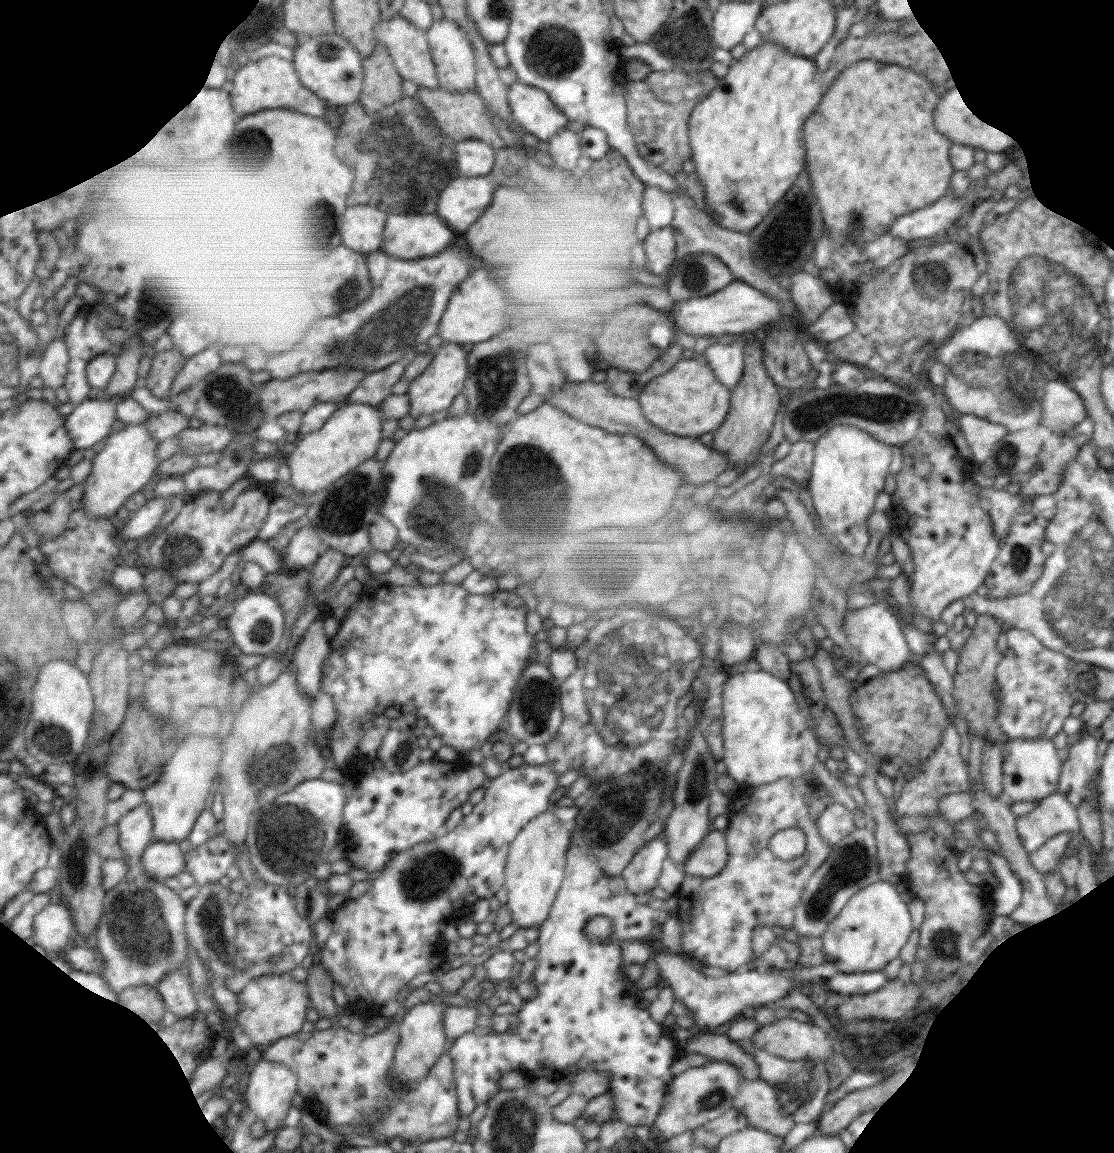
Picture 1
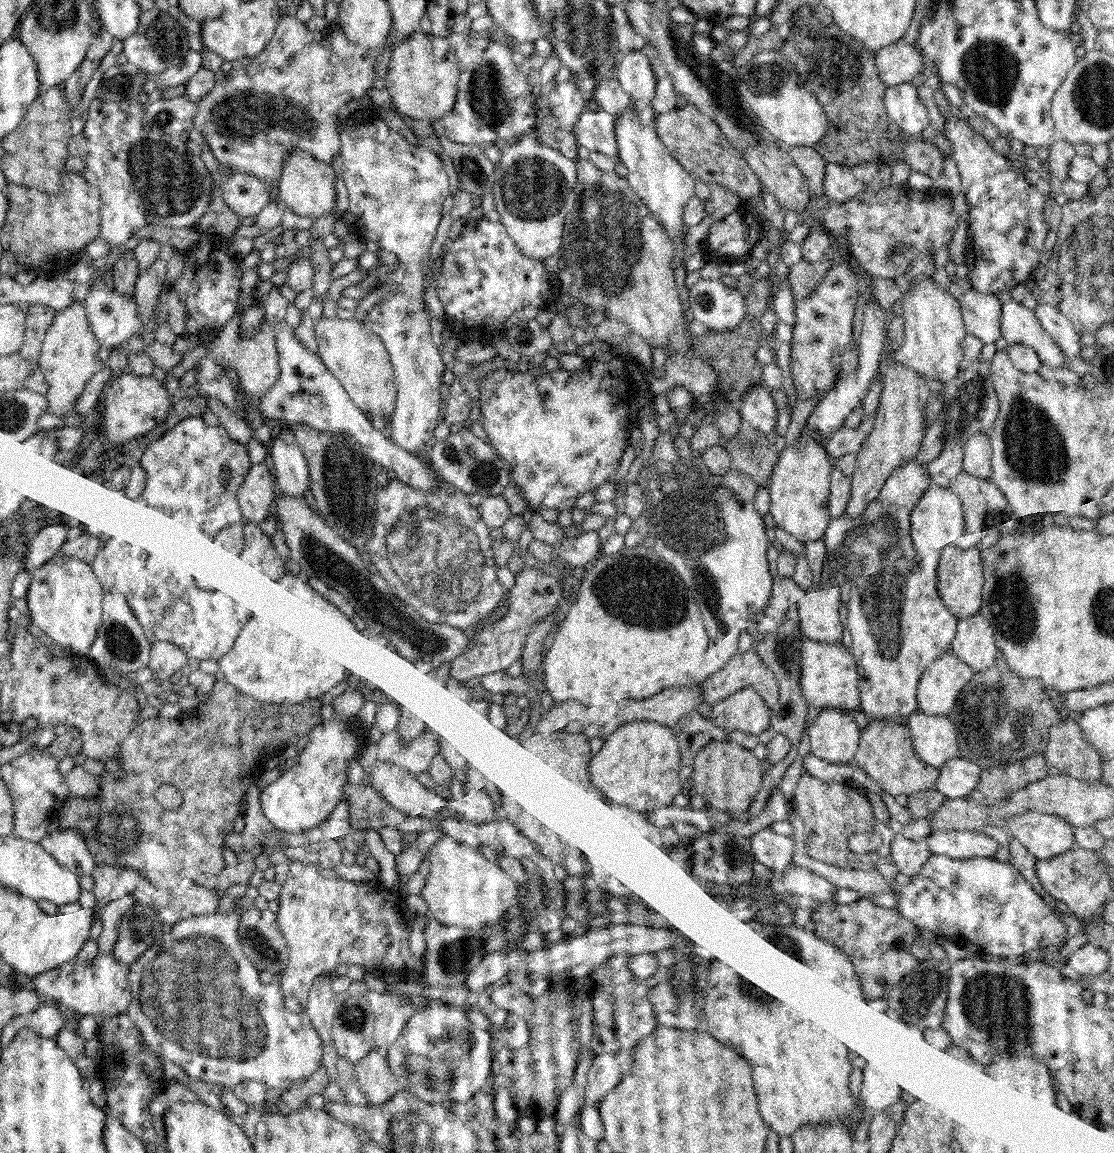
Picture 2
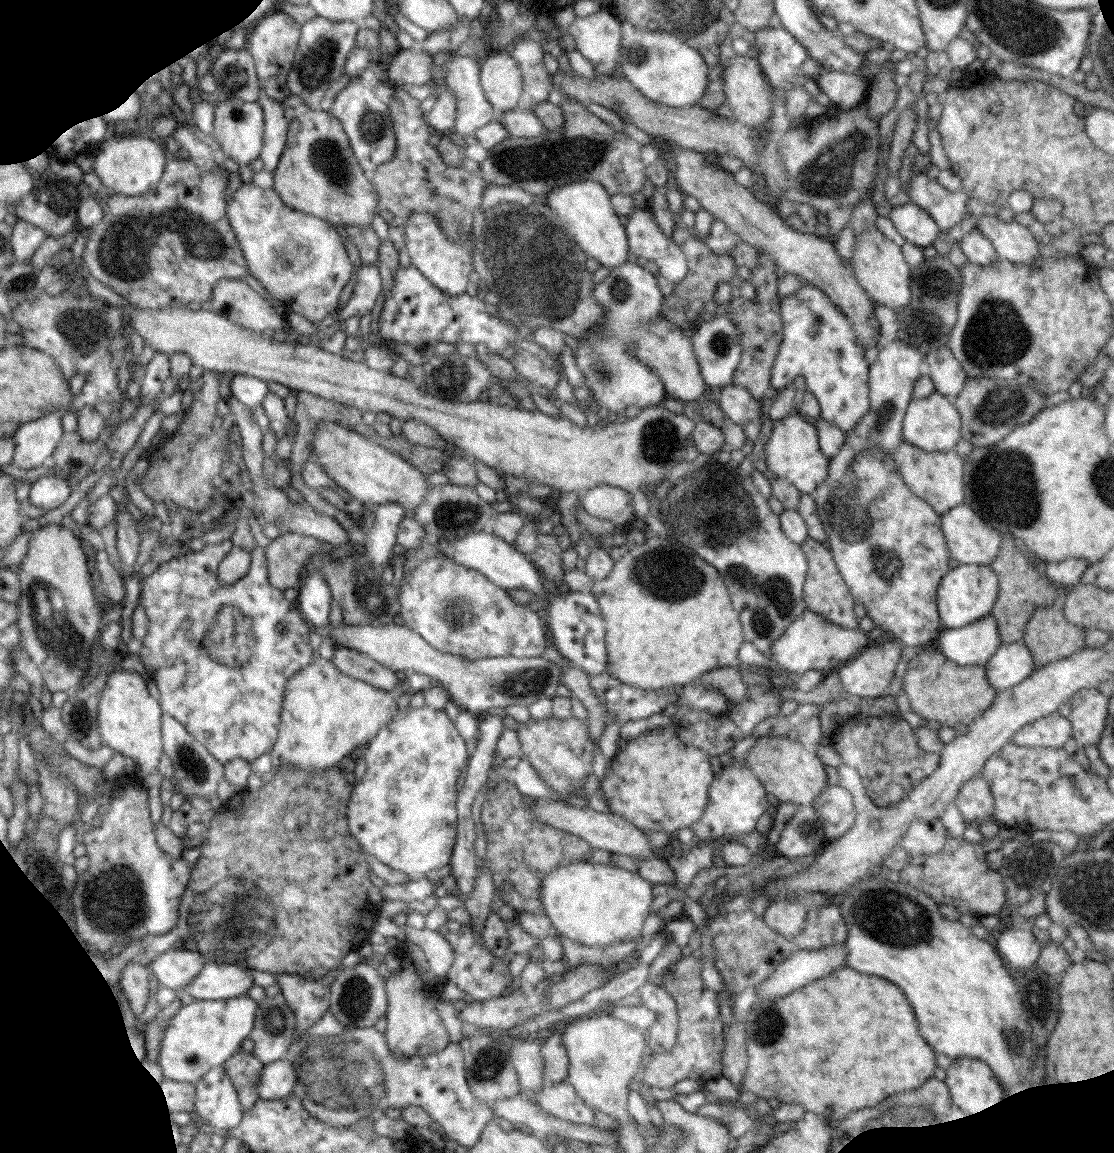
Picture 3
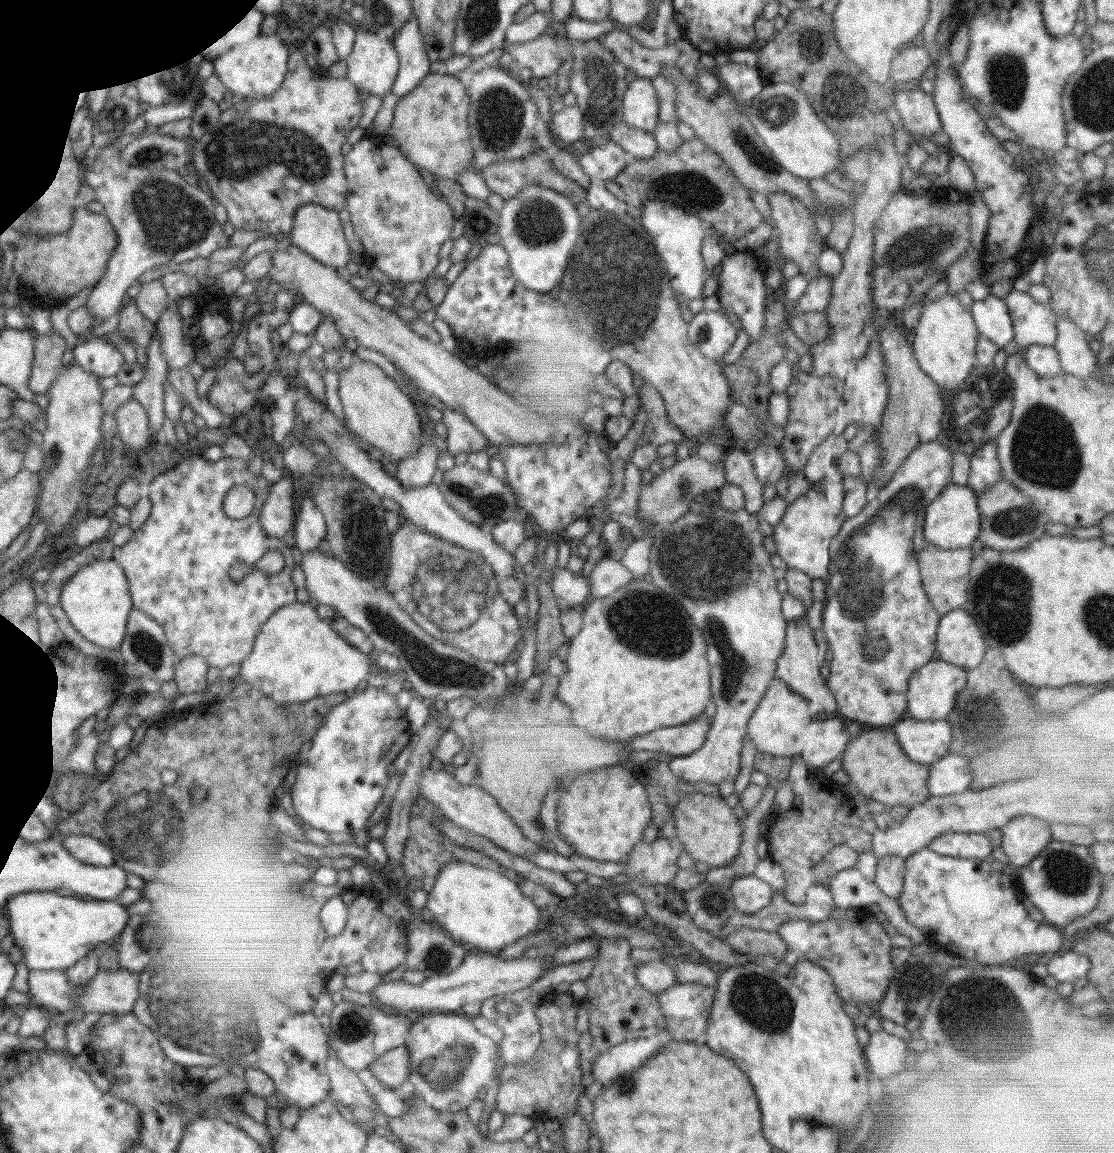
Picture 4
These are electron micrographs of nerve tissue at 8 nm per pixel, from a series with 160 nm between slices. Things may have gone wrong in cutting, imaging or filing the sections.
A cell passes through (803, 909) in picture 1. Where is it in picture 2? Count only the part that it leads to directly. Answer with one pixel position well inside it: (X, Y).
(120, 643)

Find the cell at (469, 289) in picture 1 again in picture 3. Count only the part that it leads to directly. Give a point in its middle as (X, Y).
(812, 643)

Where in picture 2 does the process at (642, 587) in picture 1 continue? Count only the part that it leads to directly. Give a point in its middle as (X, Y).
(535, 595)

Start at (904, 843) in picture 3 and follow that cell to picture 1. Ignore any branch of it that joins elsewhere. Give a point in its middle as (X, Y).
(658, 206)

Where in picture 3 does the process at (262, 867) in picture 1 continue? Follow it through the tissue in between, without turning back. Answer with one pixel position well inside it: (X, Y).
(447, 265)

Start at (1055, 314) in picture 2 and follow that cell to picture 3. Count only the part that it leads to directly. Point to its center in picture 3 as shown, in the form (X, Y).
(1013, 241)

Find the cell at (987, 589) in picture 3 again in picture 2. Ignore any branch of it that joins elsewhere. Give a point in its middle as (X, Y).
(939, 686)

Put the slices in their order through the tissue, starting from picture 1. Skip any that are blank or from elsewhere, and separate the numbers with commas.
1, 2, 4, 3

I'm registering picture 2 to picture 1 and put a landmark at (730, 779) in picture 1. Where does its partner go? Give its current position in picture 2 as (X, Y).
(284, 567)

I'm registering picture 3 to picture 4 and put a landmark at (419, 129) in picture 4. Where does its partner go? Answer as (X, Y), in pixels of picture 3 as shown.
(293, 171)

